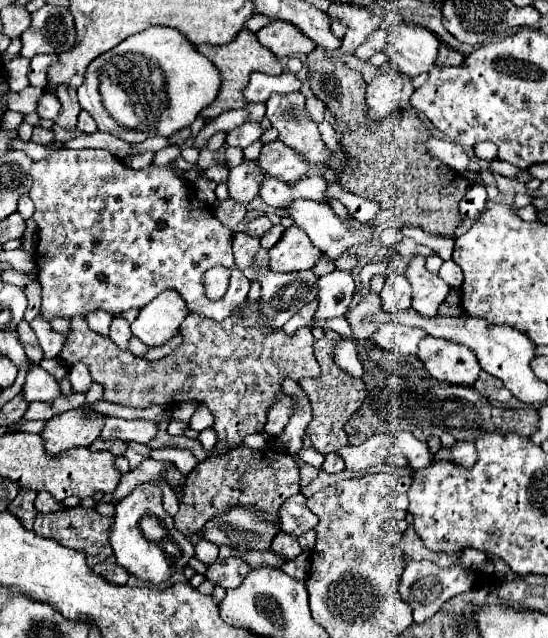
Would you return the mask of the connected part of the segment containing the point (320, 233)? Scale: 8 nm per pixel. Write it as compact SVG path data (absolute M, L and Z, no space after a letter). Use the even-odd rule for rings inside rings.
M298 199L298 201L292 201L288 205L288 217L310 237L312 245L322 249L324 253L330 255L330 259L338 259L340 253L344 253L348 247L352 245L358 245L358 243L368 243L372 241L372 229L364 223L354 223L354 225L346 225L344 221L340 221L334 211L326 205L326 203L318 203L318 201L308 201L308 199Z

